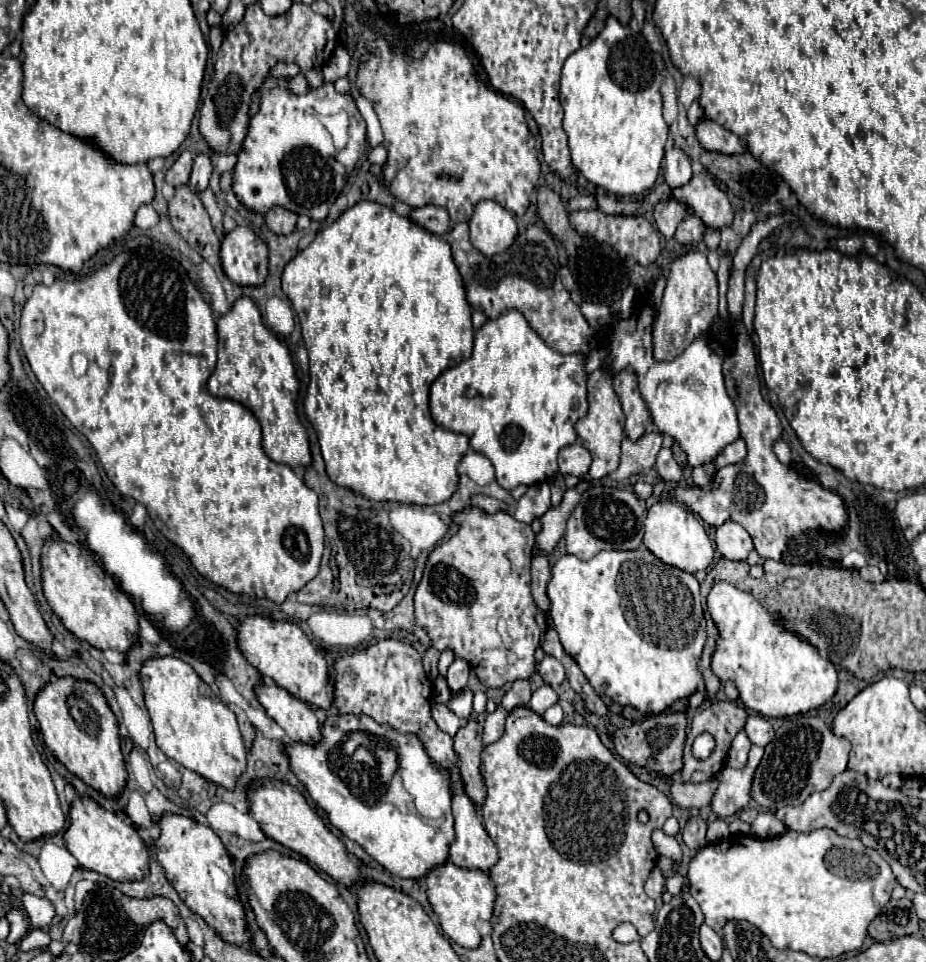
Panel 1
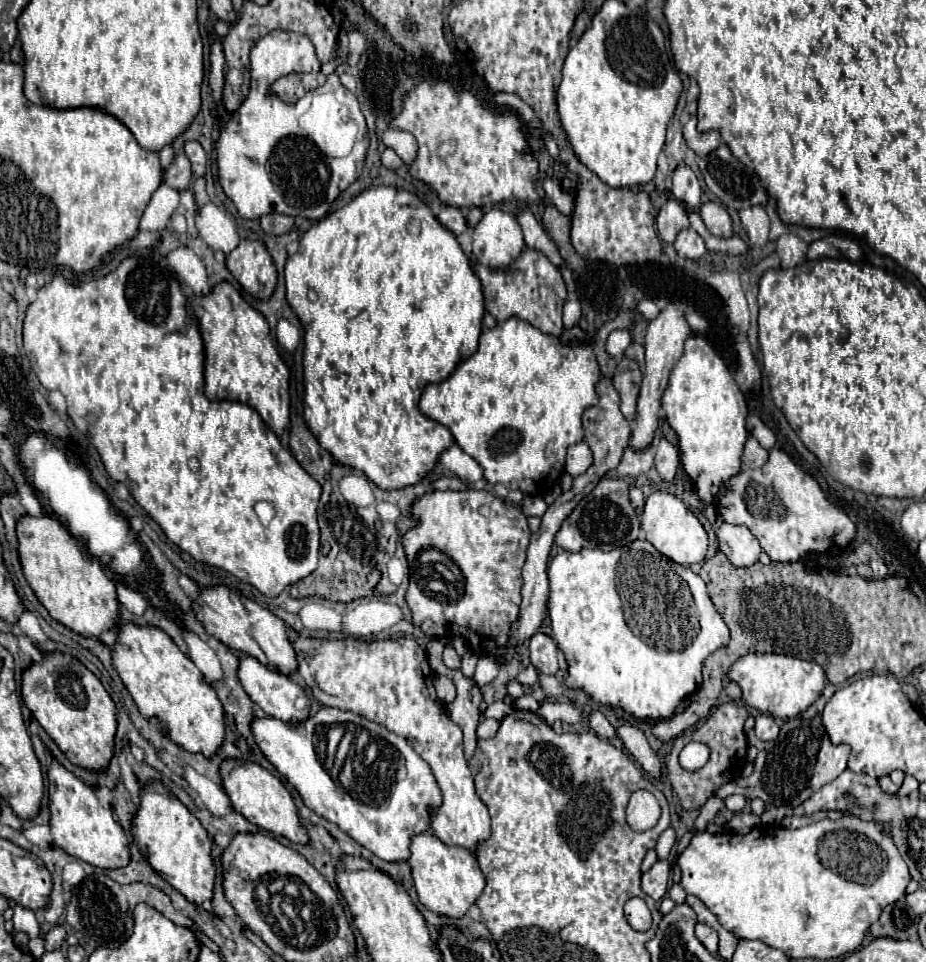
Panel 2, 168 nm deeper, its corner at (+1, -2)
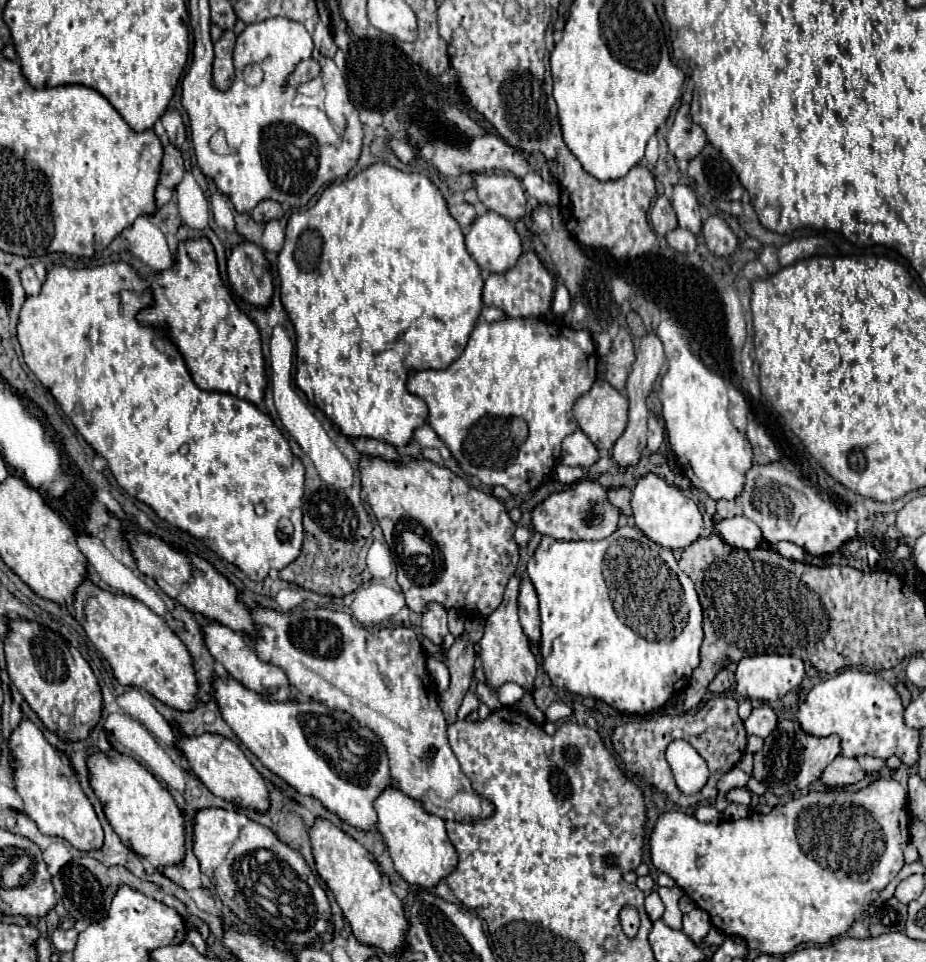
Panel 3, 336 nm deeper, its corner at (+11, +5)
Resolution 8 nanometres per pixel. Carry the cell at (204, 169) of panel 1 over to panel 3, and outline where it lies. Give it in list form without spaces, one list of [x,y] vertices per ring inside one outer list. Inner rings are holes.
[[[170,108],[164,112],[164,116],[160,118],[170,142],[176,146],[176,148],[182,148],[184,140],[186,140],[186,128],[184,128],[184,122],[182,122],[182,116],[178,110]]]

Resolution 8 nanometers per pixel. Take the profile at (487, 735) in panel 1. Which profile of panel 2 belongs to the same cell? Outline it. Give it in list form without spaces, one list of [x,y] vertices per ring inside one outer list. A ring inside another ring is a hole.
[[[484,719],[478,725],[478,739],[490,739],[490,737],[494,737],[498,727],[500,727],[500,721],[496,721],[496,719]]]

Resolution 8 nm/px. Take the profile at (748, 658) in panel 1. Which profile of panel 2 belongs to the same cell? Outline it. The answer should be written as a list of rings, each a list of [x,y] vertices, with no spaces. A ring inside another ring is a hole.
[[[748,653],[740,657],[730,667],[728,679],[740,685],[744,701],[752,709],[768,713],[776,719],[786,719],[786,717],[790,719],[806,711],[822,695],[826,687],[826,673],[818,663],[796,659],[790,655],[768,655],[768,653]]]

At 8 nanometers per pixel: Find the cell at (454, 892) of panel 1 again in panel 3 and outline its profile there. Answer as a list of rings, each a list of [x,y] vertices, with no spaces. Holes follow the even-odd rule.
[[[388,786],[374,800],[374,808],[378,814],[376,828],[386,842],[386,848],[390,852],[396,872],[406,882],[432,888],[456,868],[458,858],[456,858],[454,846],[448,840],[444,820],[428,814],[420,804],[420,800],[412,800],[408,794],[400,792],[400,788],[396,786]]]

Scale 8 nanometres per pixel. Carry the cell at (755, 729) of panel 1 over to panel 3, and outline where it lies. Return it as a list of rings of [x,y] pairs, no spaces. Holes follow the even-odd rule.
[[[758,706],[750,714],[750,718],[744,722],[746,734],[748,736],[754,734],[754,736],[760,736],[760,738],[766,738],[772,730],[776,730],[776,724],[778,724],[778,716],[770,706]]]

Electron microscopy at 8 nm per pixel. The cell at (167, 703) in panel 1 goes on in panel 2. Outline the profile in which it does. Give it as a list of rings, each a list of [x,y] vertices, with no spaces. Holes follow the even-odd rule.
[[[122,625],[114,653],[114,667],[126,685],[128,693],[132,695],[134,703],[138,705],[140,713],[146,719],[158,719],[164,731],[168,731],[168,739],[190,753],[202,753],[206,759],[218,753],[222,747],[222,739],[226,737],[226,725],[222,723],[222,703],[218,703],[218,695],[214,695],[214,687],[208,685],[198,671],[198,667],[174,645],[174,641],[156,627],[136,627],[136,625]]]

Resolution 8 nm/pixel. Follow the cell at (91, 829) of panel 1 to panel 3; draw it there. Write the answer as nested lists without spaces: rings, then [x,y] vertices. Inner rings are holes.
[[[22,718],[12,730],[10,740],[10,768],[14,772],[14,788],[24,802],[24,812],[36,822],[42,834],[66,838],[78,850],[98,850],[104,842],[100,820],[88,798],[84,796],[74,770],[60,758],[54,746],[44,738],[40,728]]]

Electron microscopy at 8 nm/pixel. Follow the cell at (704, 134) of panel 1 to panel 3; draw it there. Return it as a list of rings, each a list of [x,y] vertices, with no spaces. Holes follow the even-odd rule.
[[[682,104],[678,108],[666,142],[668,142],[670,152],[678,160],[680,158],[686,158],[686,160],[696,158],[702,152],[704,144],[708,142],[706,132],[690,118],[690,106],[688,104]]]

